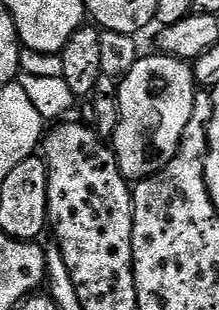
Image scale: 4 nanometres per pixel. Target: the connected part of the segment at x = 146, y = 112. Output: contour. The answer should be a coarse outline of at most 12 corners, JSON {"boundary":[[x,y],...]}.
{"boundary":[[142,55],[119,80],[126,180],[161,172],[191,122],[190,65]]}

